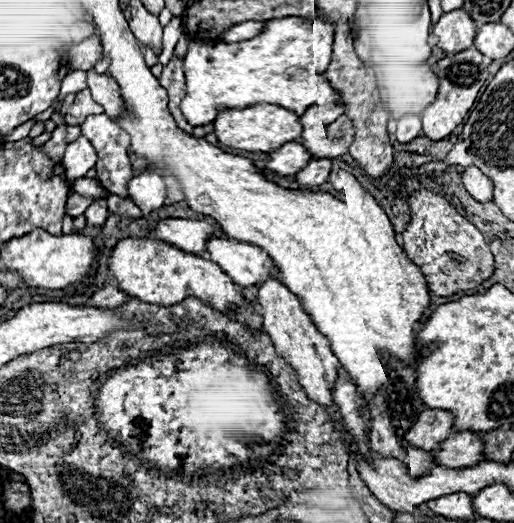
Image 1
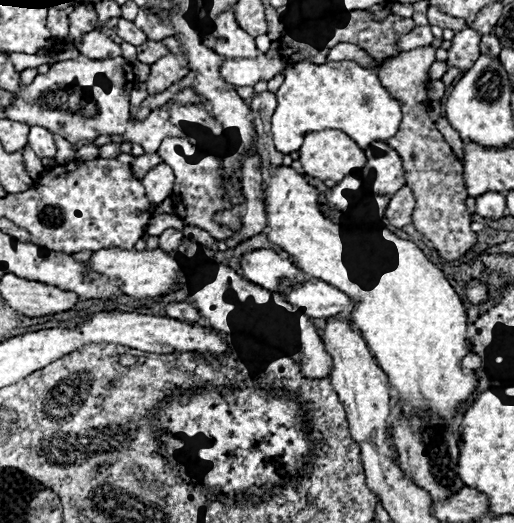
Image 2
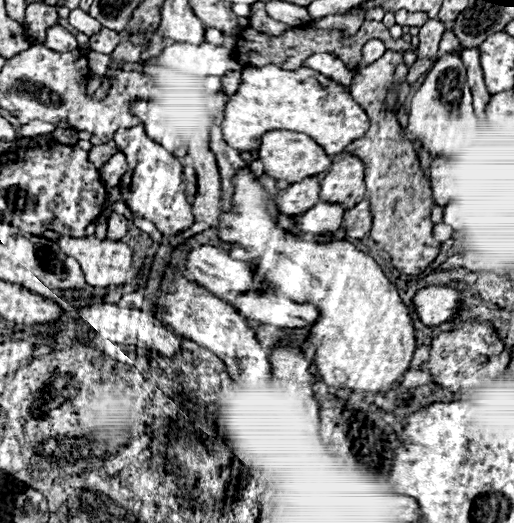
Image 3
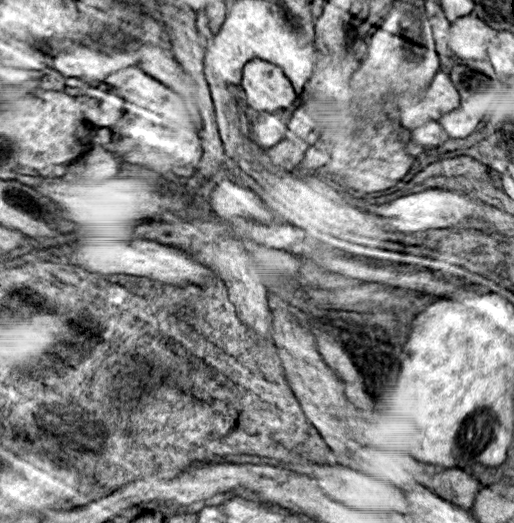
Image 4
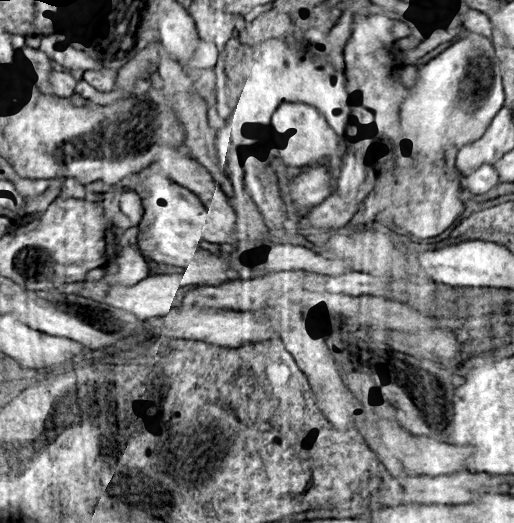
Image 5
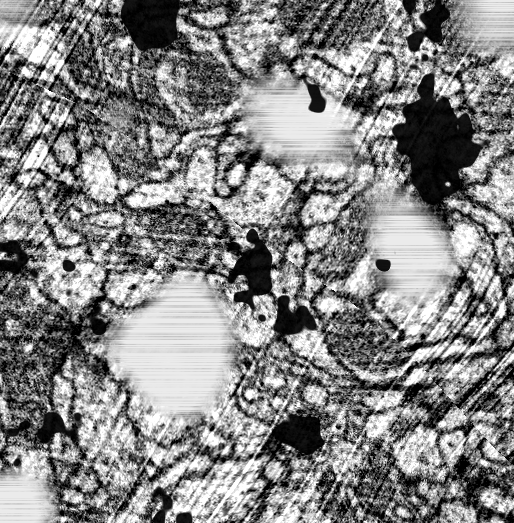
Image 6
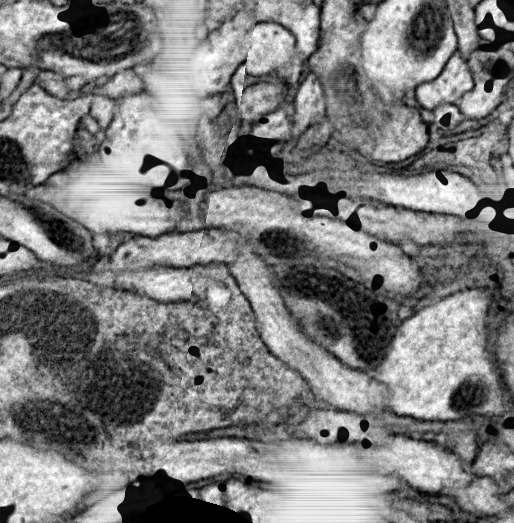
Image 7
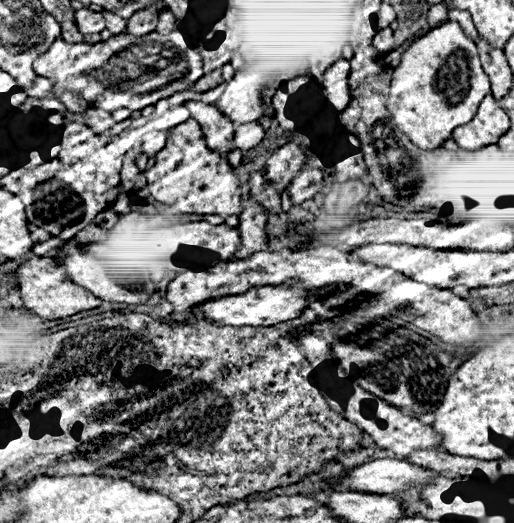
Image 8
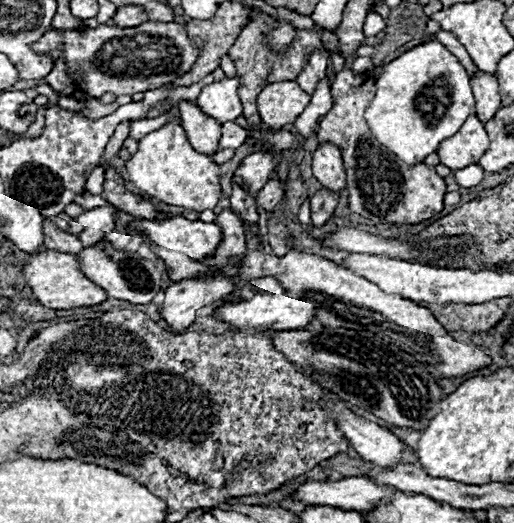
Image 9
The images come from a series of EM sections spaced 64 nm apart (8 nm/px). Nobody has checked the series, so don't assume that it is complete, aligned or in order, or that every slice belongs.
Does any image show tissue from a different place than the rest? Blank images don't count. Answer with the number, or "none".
6

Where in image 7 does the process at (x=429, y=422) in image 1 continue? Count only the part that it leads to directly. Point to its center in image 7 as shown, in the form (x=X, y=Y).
(x=352, y=390)

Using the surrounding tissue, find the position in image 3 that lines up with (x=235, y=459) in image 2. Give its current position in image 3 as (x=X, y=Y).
(x=204, y=483)

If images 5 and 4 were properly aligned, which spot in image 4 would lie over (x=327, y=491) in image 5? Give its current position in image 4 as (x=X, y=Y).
(x=250, y=437)

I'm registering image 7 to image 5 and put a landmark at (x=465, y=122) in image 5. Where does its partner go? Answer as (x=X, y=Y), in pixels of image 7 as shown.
(x=421, y=59)

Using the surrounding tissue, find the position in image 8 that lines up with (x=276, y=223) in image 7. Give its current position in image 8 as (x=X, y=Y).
(x=325, y=277)

